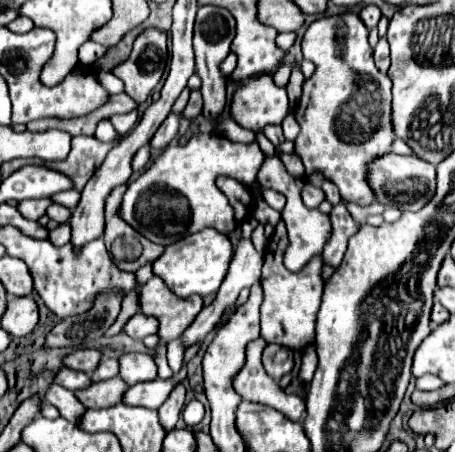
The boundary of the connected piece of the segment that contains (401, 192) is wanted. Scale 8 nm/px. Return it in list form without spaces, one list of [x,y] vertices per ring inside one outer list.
[[[384,154],[376,156],[368,162],[366,168],[366,182],[370,184],[376,202],[392,208],[406,208],[406,210],[420,210],[436,190],[436,168],[426,164],[416,156],[398,156],[398,154]]]

